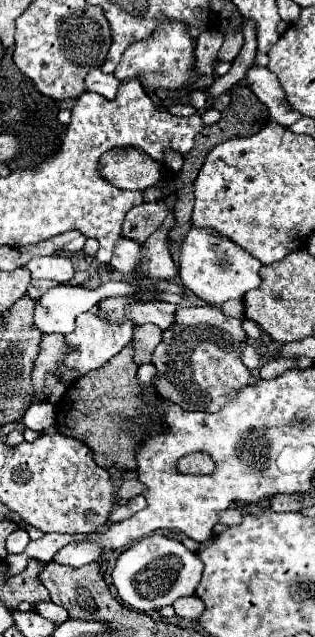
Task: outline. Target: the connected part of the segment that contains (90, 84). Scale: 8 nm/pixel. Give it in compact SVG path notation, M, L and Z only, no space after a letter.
M91 68L85 84L87 84L87 90L93 90L93 92L105 96L107 100L113 100L121 82L113 74L105 74L101 68Z

